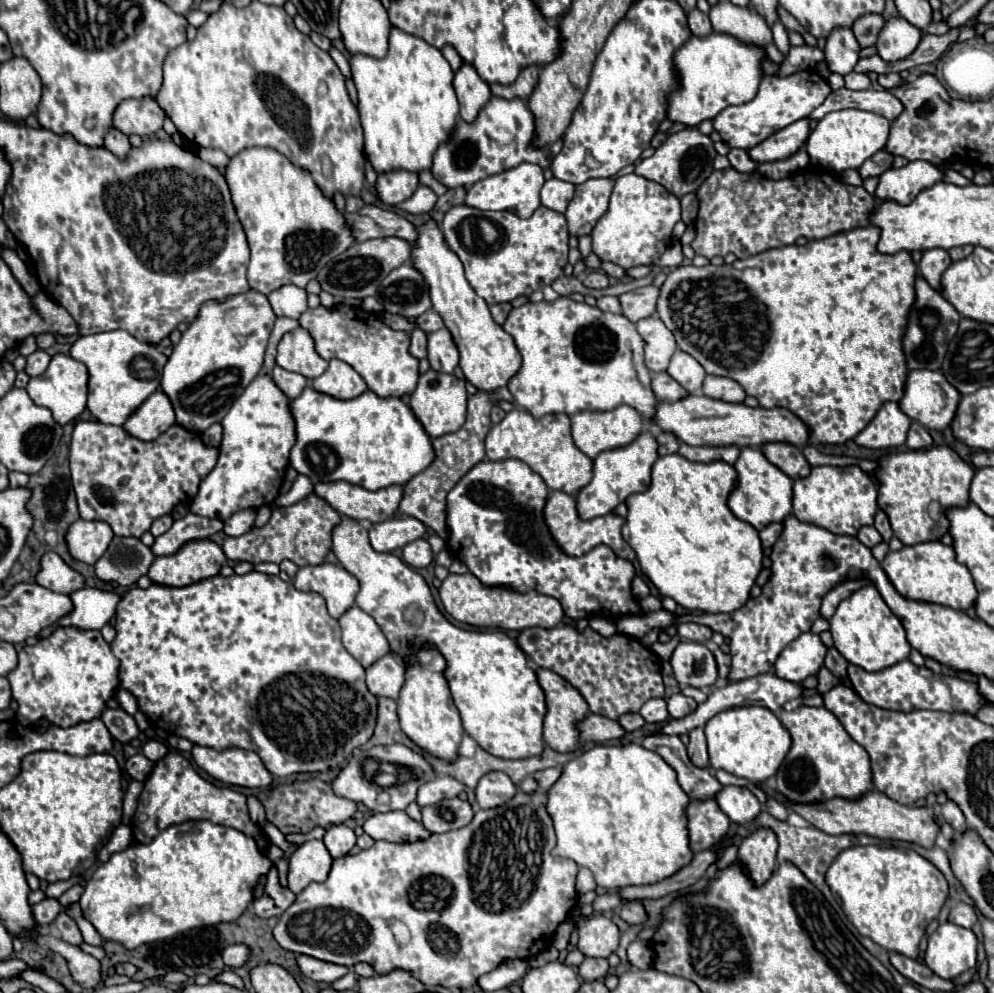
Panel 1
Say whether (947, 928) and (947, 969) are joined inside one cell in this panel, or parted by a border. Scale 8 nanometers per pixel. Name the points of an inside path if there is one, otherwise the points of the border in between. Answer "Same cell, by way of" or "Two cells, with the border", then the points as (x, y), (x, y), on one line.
Same cell, by way of (945, 968)

